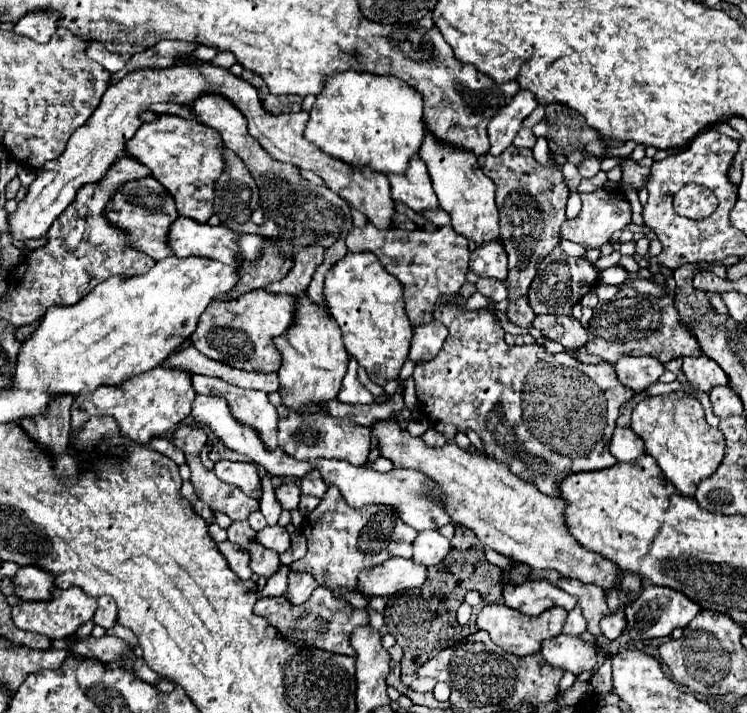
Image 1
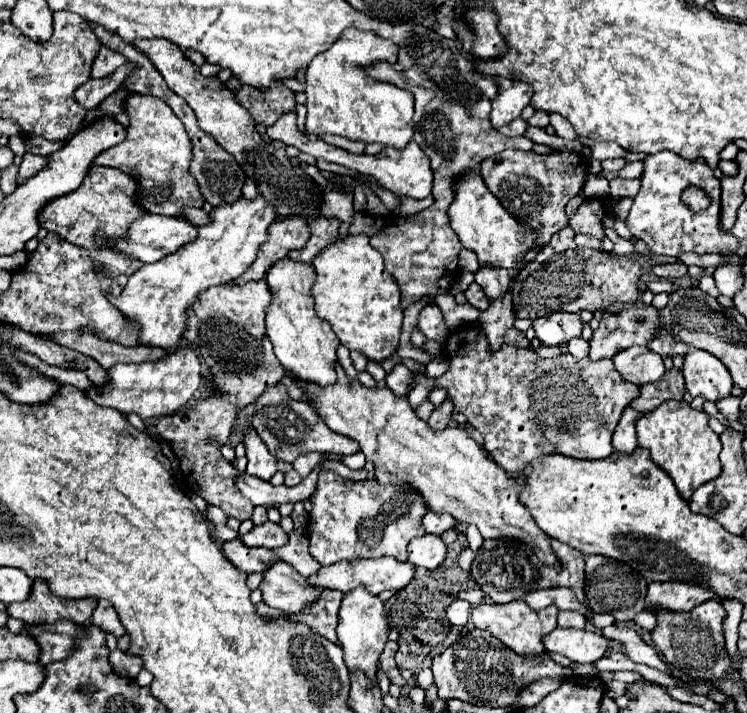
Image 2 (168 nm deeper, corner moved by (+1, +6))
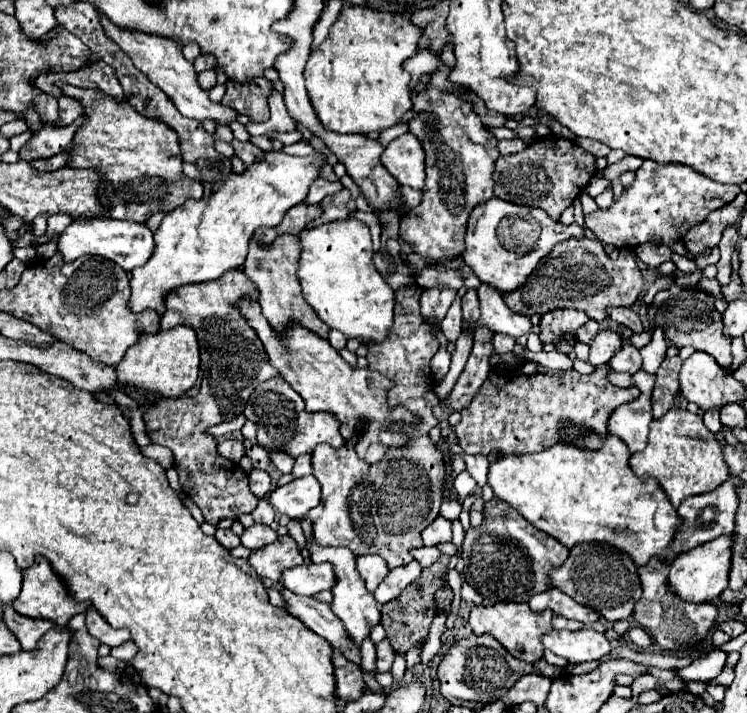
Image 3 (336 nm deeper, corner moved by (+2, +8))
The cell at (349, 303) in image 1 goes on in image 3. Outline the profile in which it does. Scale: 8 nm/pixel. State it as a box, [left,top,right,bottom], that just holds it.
[298,218,394,340]

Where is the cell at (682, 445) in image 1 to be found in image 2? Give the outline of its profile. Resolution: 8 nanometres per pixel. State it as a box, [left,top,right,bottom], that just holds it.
[637,402,721,500]

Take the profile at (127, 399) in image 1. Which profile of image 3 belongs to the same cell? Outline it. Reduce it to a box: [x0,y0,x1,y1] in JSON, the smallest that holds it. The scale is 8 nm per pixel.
[116,324,200,402]

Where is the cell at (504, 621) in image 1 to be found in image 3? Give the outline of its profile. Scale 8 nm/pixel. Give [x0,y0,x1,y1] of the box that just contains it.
[470,602,552,662]

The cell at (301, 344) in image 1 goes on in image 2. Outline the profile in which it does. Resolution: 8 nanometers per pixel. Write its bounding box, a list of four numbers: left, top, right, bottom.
[265,258,339,386]

